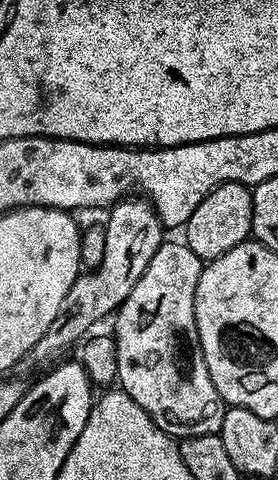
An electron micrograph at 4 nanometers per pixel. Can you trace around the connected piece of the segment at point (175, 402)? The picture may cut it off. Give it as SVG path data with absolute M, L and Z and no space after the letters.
M164 242L156 254L151 258L149 265L146 266L145 273L139 278L137 285L130 291L129 296L122 302L114 313L114 320L116 320L116 332L114 331L115 339L115 354L117 362L117 370L115 379L118 381L119 387L130 397L134 402L138 402L138 406L142 406L142 410L153 420L162 431L168 433L173 438L195 438L198 436L210 436L219 433L222 426L222 418L226 411L226 405L221 400L218 390L214 386L214 382L210 378L210 374L206 370L206 362L204 355L200 349L199 343L192 337L196 334L196 319L194 318L194 294L198 286L198 278L202 274L204 264L198 254L194 254L194 250L190 250L188 245L183 242L177 244L170 244Z

